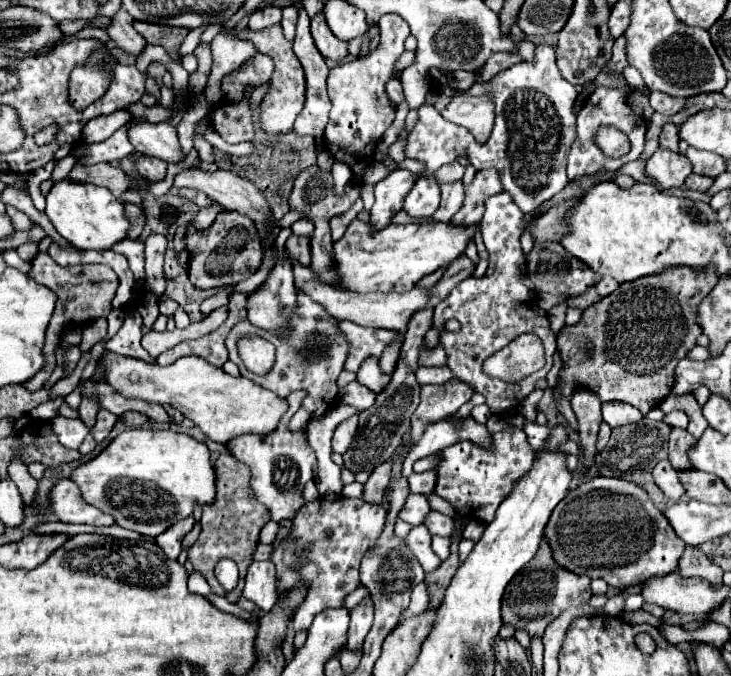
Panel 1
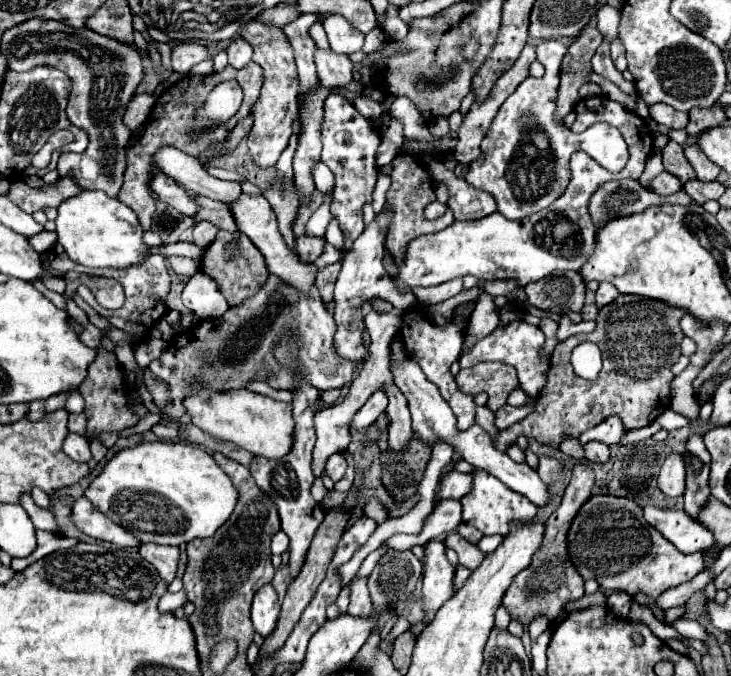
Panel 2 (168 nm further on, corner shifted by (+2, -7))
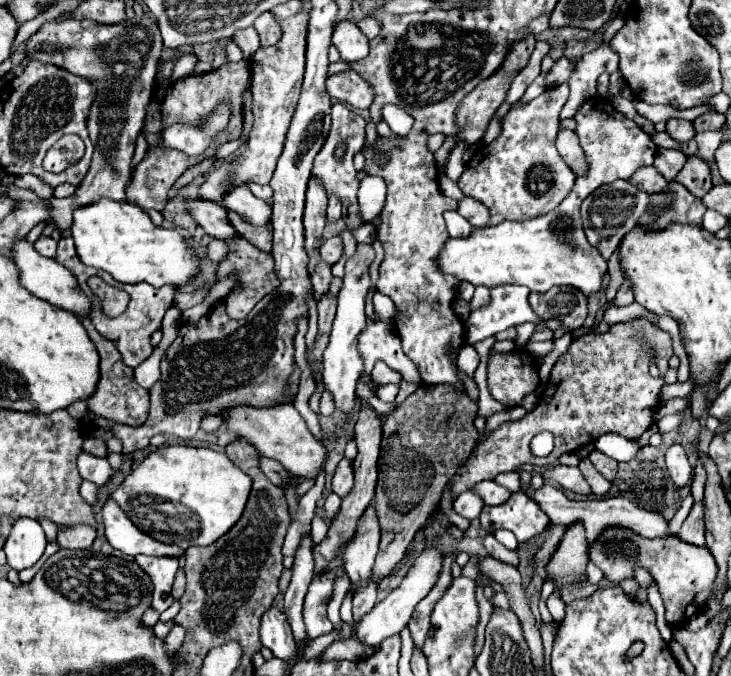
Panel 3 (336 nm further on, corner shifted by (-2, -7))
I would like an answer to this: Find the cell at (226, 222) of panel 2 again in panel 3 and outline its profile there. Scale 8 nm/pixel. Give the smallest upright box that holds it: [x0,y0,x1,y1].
[228,212,272,252]

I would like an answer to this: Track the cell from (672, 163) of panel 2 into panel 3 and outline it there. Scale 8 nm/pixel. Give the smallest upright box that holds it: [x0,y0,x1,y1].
[676,156,712,198]

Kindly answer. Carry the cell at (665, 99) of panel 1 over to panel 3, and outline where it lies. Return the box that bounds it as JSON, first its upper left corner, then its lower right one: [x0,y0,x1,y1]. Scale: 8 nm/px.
[666,120,696,142]

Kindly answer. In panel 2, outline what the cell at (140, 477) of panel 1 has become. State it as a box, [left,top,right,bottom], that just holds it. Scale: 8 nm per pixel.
[84,440,238,546]

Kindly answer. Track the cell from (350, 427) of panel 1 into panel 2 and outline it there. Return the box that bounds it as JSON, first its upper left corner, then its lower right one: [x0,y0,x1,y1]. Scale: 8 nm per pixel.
[326,452,348,482]

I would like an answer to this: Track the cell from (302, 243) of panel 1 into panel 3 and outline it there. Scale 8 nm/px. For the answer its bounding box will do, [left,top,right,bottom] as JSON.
[320,236,344,264]

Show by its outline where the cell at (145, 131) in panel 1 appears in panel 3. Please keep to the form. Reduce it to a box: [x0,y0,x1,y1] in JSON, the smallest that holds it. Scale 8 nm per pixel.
[224,186,272,226]

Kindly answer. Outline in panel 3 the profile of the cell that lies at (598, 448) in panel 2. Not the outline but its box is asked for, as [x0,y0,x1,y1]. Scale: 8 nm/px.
[588,450,618,482]

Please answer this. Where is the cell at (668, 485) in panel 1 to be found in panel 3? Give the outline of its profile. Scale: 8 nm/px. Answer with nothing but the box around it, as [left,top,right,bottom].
[666,444,692,486]

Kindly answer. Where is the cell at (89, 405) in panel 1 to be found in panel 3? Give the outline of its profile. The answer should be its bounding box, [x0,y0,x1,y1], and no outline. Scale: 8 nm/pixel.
[82,320,148,426]

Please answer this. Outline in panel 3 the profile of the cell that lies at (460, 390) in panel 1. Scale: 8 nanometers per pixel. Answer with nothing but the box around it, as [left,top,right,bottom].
[488,350,538,408]

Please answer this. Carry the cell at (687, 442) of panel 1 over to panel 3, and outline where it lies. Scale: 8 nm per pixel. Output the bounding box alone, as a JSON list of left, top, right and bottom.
[676,502,706,546]

